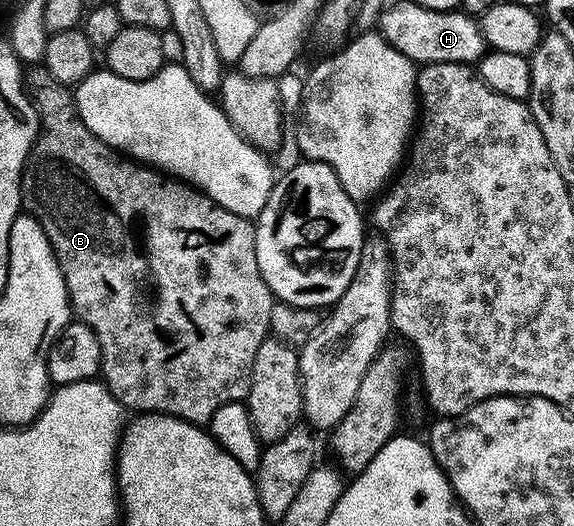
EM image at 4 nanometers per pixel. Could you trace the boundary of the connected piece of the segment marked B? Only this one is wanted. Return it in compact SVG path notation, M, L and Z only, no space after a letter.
M46 83L33 92L39 113L39 133L35 135L35 145L31 147L27 167L23 170L21 204L45 230L53 246L71 299L72 313L78 323L88 324L93 334L97 334L97 342L101 346L102 383L107 385L116 402L122 404L124 409L131 411L132 408L132 413L160 412L187 420L190 424L210 425L213 414L217 414L220 406L246 401L251 385L253 358L257 358L257 346L268 339L271 330L269 314L277 301L271 295L265 278L261 278L261 270L257 266L255 225L248 217L225 210L225 206L213 202L190 184L138 163L101 142L101 138L94 136L79 120L72 89L65 84Z

